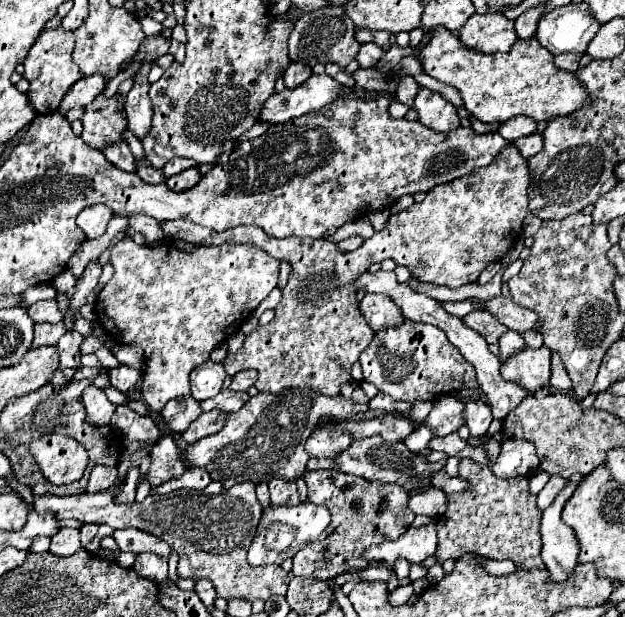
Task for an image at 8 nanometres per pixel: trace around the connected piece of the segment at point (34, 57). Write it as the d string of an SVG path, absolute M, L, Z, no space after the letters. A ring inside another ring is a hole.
M53 29L53 31L43 31L37 41L33 43L33 47L29 49L29 55L25 59L25 73L23 77L29 81L29 103L33 105L33 109L41 115L53 113L63 95L71 89L73 83L77 83L83 75L79 71L79 67L73 63L71 59L71 51L75 45L75 35L73 31L65 31L65 29Z

